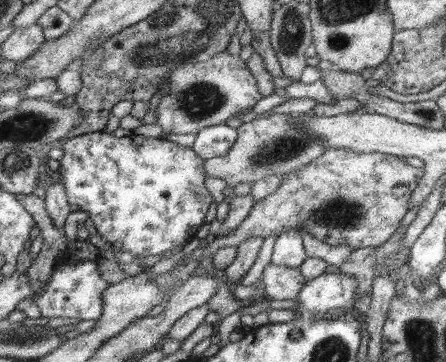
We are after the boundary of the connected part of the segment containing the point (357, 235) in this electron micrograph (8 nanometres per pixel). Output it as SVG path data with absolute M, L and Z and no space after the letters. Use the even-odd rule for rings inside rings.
M328 147L323 156L308 166L288 172L276 192L255 202L250 214L234 230L210 238L206 255L214 255L225 246L237 247L253 236L265 239L290 229L308 231L325 246L379 247L398 230L410 210L410 196L423 177L424 168L409 166L400 157Z

